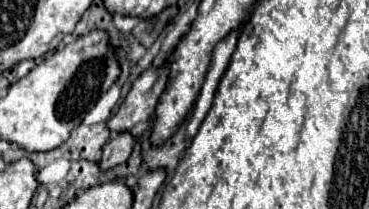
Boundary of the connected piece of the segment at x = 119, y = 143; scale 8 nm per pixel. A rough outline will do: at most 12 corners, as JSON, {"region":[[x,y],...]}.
{"region":[[113,134],[99,160],[101,170],[127,162],[135,138]]}

